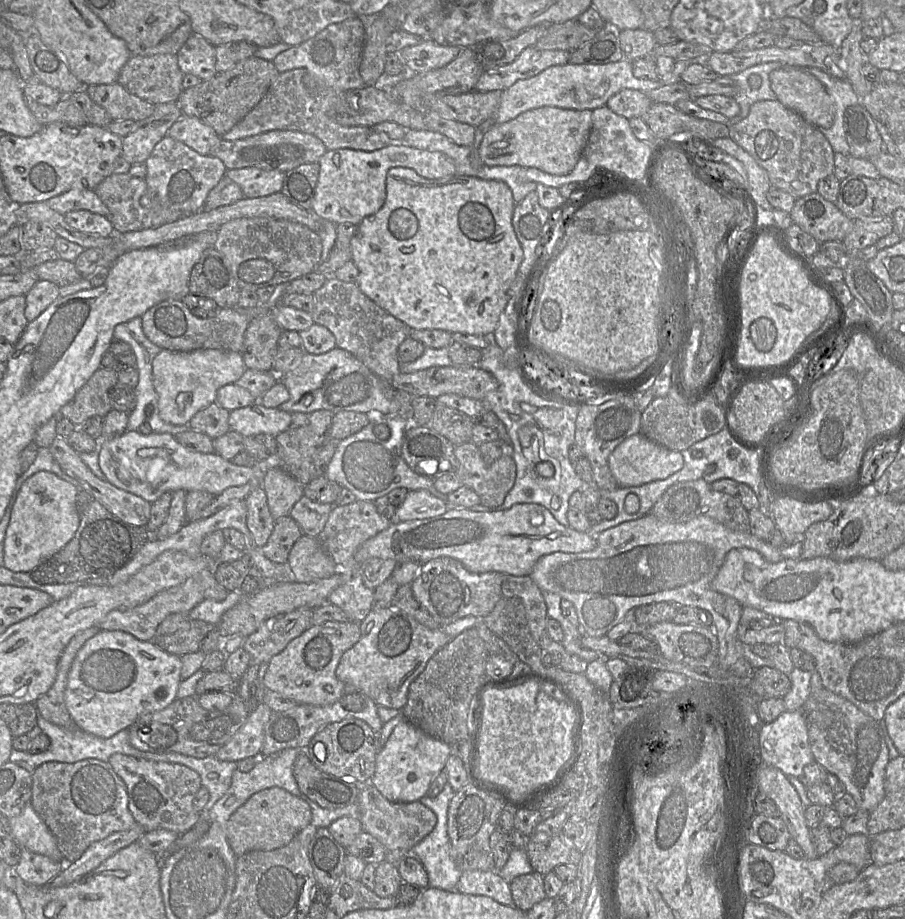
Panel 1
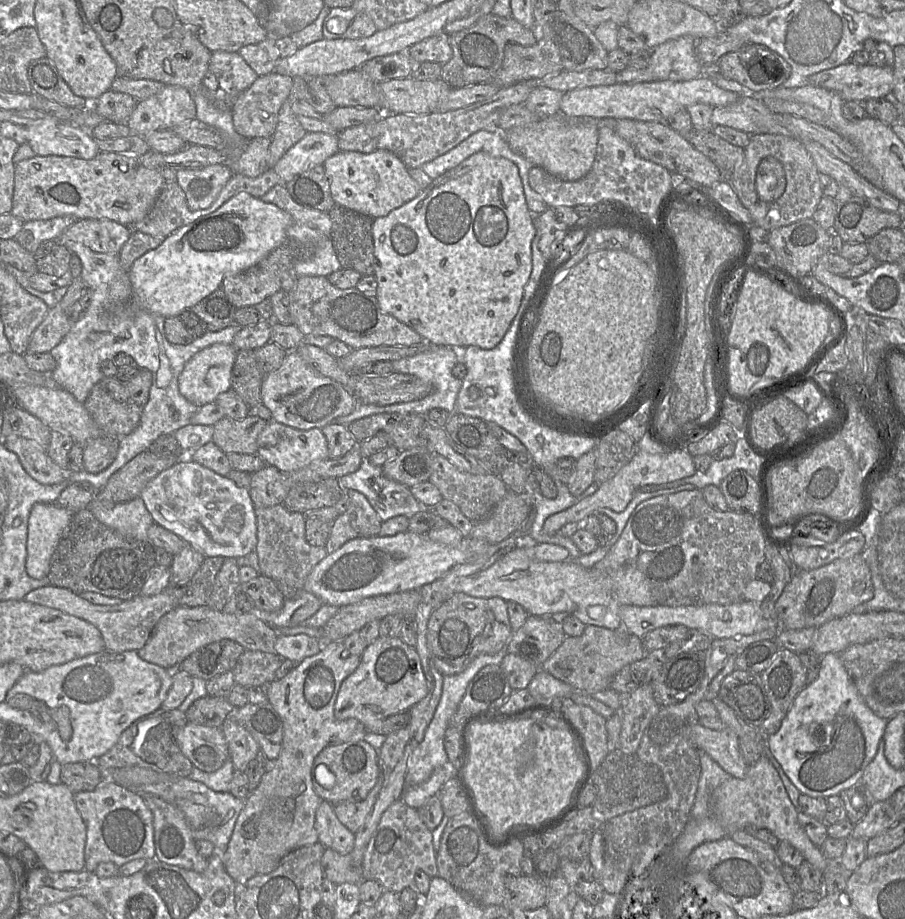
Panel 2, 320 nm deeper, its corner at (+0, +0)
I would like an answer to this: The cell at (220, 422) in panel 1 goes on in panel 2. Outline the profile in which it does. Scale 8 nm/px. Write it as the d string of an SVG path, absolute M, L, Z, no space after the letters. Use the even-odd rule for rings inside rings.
M252 412L240 420L224 416L213 425L212 442L226 454L256 454L257 438L267 422Z

